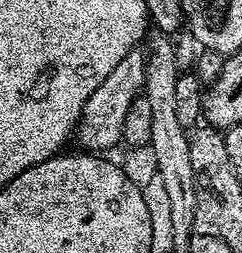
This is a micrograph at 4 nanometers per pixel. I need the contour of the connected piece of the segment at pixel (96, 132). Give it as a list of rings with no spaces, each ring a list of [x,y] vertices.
[[[137,48],[122,56],[118,68],[94,88],[94,93],[80,113],[80,120],[74,131],[75,141],[80,141],[79,149],[84,152],[112,152],[122,142],[122,124],[126,124],[126,112],[134,104],[136,98],[141,97],[144,81],[146,80],[146,54],[143,49]]]

